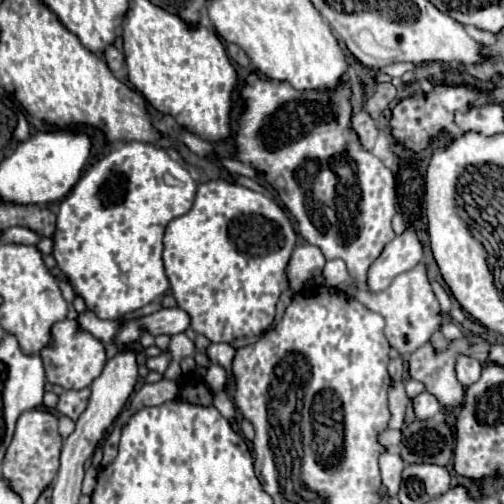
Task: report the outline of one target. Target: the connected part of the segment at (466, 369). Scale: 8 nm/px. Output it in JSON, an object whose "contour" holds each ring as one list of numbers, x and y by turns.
{"contour":[[461,355,461,357,457,359,457,379,459,379,465,387,469,387,471,383,477,383,477,381,479,381,481,369,483,369,483,365,481,365,479,361,471,359,471,357]]}

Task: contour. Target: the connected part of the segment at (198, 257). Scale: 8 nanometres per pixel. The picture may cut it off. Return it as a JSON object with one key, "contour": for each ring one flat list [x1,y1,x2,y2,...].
{"contour":[[217,179,201,183,187,215,167,225,163,263,177,305,191,317,191,329,205,335,211,343,233,343,239,339,257,339,271,327,279,295,289,289,287,263,297,245,297,233,285,211,267,195,247,187]]}

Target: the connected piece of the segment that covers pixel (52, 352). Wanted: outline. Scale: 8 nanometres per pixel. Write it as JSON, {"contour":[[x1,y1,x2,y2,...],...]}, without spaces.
{"contour":[[65,319,51,327,51,343,41,349,41,357,49,383,61,385,63,389,83,389,101,375,105,363,105,345,93,335,79,331,77,321]]}

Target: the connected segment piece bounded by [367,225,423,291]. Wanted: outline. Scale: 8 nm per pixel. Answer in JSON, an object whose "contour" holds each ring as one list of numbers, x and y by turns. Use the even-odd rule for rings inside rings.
{"contour":[[409,225,401,235,397,235,379,259,371,265,367,277,369,277,369,289,371,291,383,291,391,285,391,281,405,271,411,271,419,261,423,259,423,245,417,235,417,229]]}

